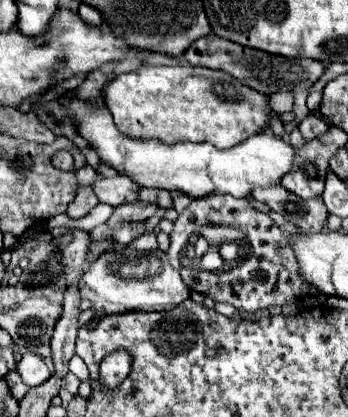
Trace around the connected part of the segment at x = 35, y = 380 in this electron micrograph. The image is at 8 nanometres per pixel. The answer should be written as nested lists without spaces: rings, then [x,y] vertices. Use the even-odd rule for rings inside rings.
[[[26,353],[22,357],[22,361],[16,365],[22,381],[28,385],[28,387],[38,387],[42,383],[46,383],[50,379],[50,369],[46,367],[44,359],[34,355],[34,353]]]

